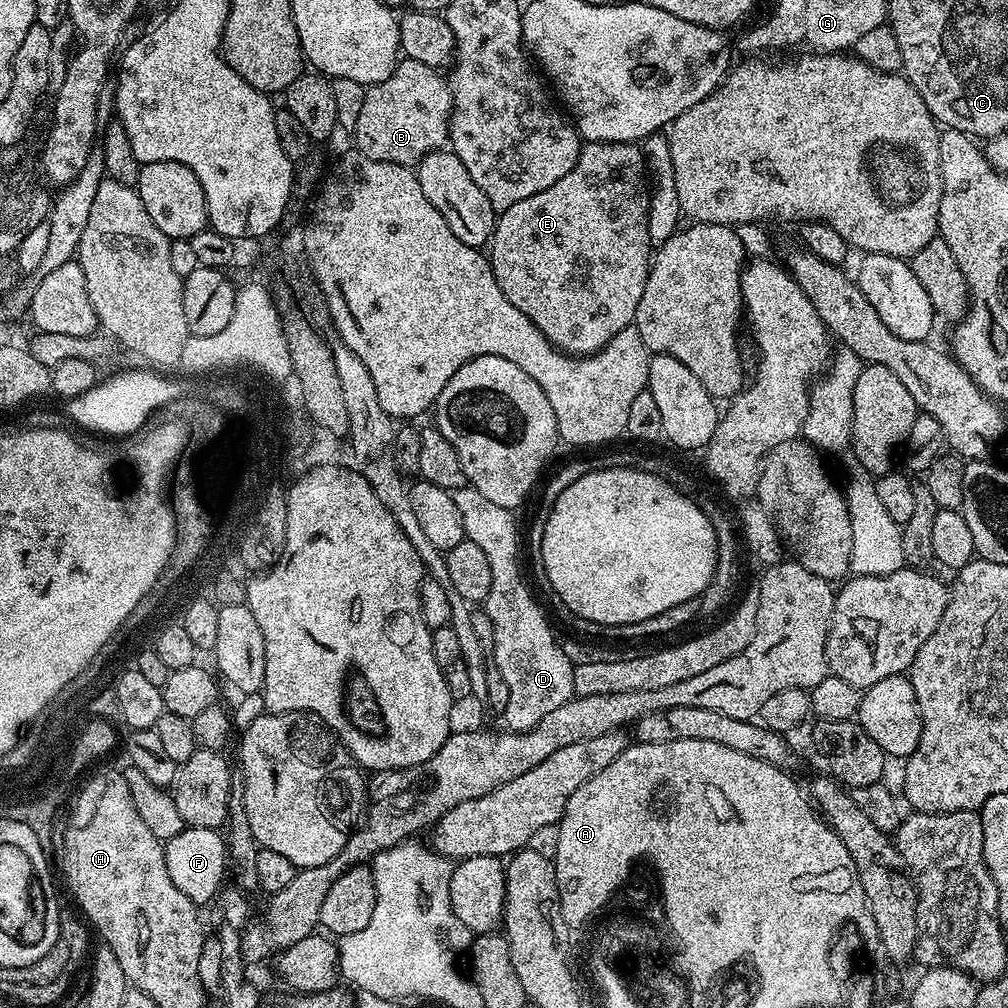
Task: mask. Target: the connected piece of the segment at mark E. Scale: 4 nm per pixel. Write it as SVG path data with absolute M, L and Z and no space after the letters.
M585 143L570 174L562 174L562 178L558 178L554 186L546 186L546 190L530 194L530 198L522 198L522 202L514 202L514 206L499 213L490 241L492 277L496 279L504 297L559 351L570 356L590 356L599 348L604 348L614 334L618 334L635 321L638 302L642 302L642 290L646 290L650 263L650 245L646 234L649 195L650 188L646 183L646 157L639 143Z

